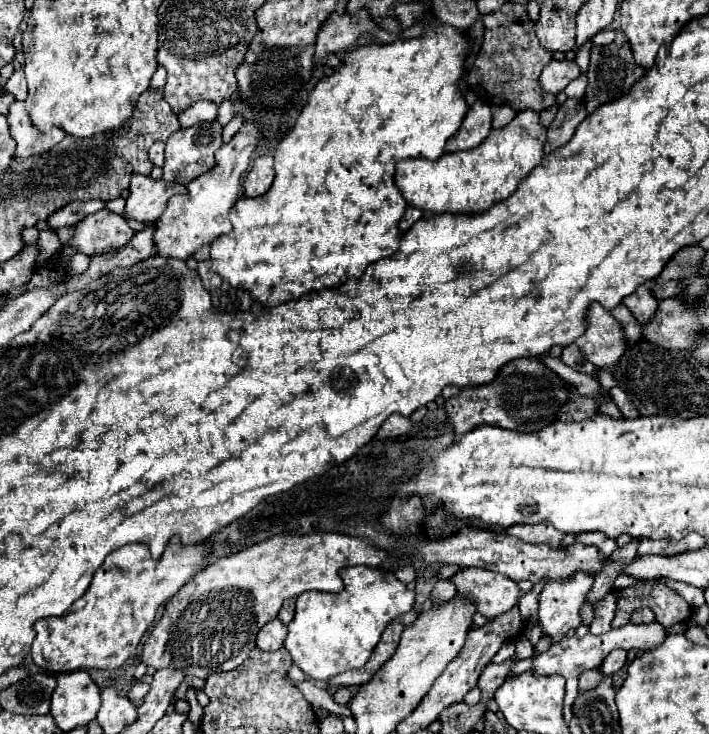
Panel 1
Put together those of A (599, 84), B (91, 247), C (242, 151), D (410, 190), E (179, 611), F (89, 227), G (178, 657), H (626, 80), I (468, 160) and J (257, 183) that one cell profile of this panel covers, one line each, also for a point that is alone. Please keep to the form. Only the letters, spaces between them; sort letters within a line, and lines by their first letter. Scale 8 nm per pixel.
A H
B F
C
D I
E G
J

